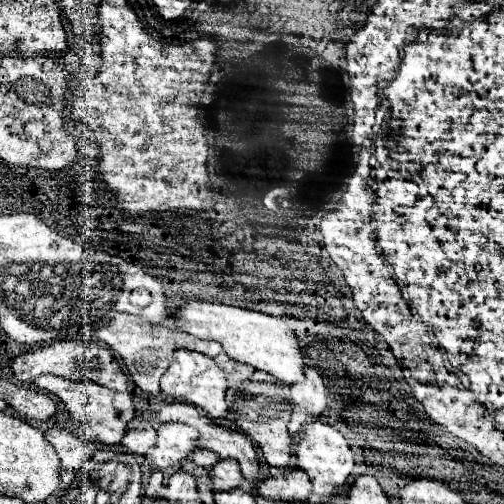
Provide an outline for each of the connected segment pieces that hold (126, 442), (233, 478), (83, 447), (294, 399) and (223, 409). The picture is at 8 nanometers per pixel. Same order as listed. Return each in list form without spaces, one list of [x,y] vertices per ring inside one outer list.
[[[135,416],[133,422],[129,422],[129,430],[127,430],[125,438],[121,440],[121,444],[125,448],[129,448],[129,452],[145,454],[155,446],[155,440],[157,440],[155,426],[147,420],[143,420],[141,416]]]
[[[221,460],[211,468],[213,488],[215,490],[233,490],[239,488],[243,482],[243,474],[237,460]]]
[[[65,428],[47,430],[45,438],[53,444],[63,470],[71,470],[71,472],[79,470],[83,462],[87,462],[95,452],[93,442],[83,442],[71,430],[65,430]]]
[[[311,366],[305,368],[306,380],[290,385],[292,417],[288,424],[290,434],[302,431],[310,418],[319,417],[327,407],[327,390],[323,376]]]
[[[177,350],[173,356],[171,366],[161,378],[161,392],[171,398],[183,398],[213,418],[225,418],[227,416],[227,402],[225,402],[225,390],[227,390],[227,378],[225,372],[205,354],[195,350]]]

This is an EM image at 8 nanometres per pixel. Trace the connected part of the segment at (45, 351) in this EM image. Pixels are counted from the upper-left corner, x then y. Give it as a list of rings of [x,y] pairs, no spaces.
[[[53,342],[49,346],[37,348],[35,352],[27,352],[23,356],[17,356],[11,362],[11,370],[17,380],[21,382],[33,382],[39,374],[55,374],[67,380],[89,380],[97,382],[101,386],[107,386],[111,390],[127,390],[127,374],[121,370],[117,358],[111,354],[109,348],[99,346],[95,342]]]

